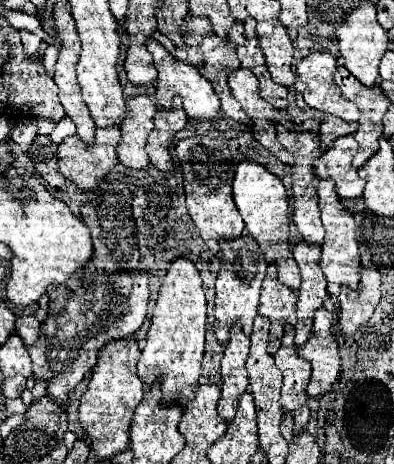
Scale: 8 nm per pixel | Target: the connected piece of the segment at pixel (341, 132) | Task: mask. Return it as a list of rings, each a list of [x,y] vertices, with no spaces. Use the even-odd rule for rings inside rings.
[[[324,116],[320,124],[320,138],[324,140],[326,146],[330,146],[332,140],[346,136],[346,134],[354,134],[357,129],[358,122],[346,122],[336,116]]]

